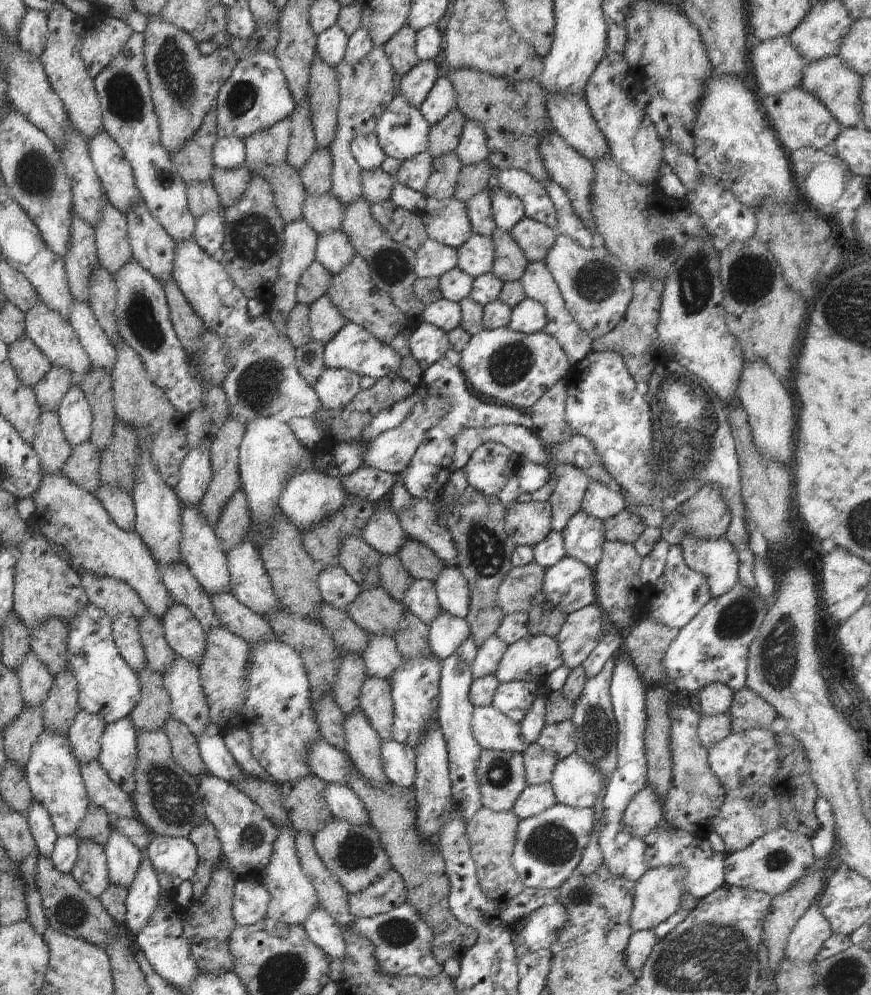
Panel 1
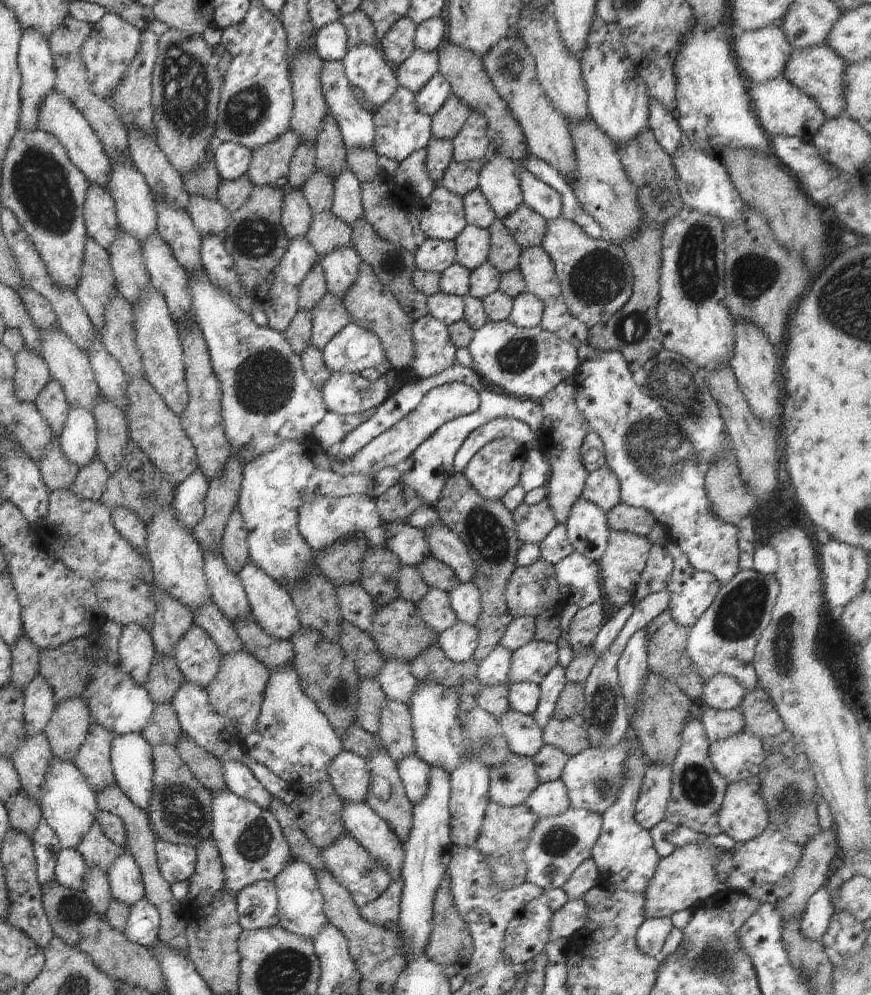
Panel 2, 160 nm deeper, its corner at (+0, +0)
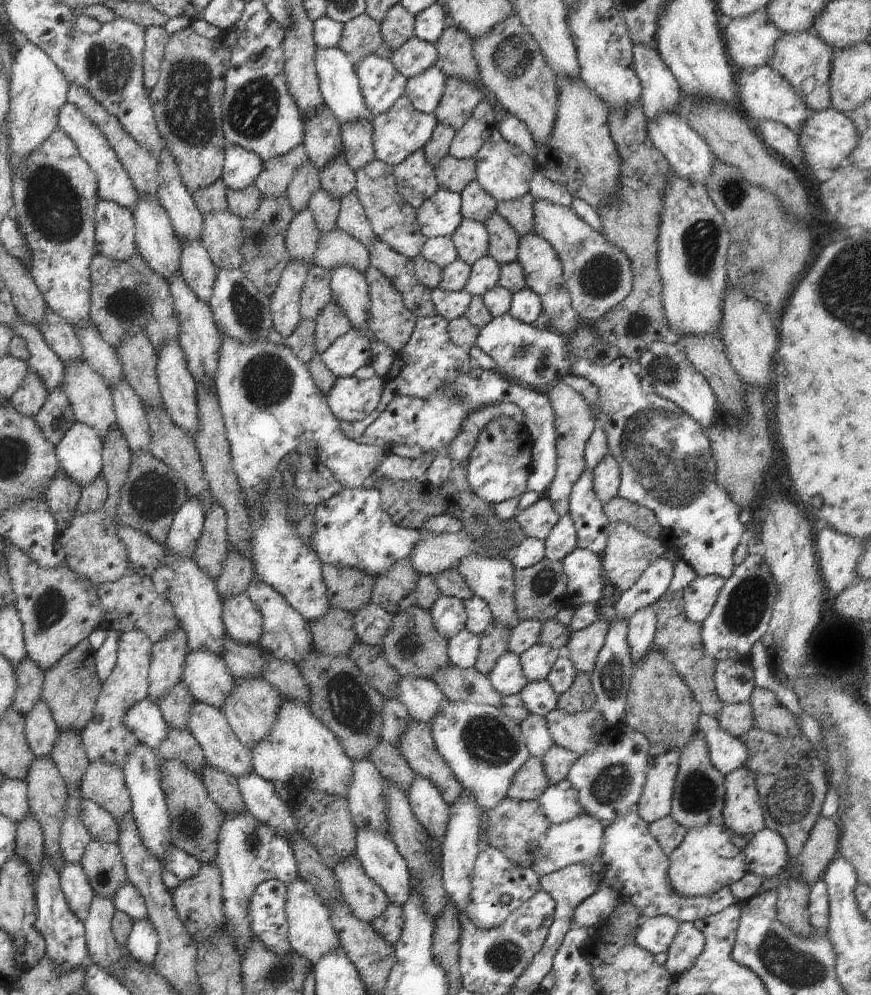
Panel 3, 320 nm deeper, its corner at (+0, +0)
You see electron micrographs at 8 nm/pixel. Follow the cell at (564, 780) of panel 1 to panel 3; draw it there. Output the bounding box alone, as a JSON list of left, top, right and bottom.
[566,723,651,824]

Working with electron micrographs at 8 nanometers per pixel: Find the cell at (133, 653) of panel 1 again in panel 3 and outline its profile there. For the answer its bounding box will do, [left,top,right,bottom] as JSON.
[81,630,153,768]

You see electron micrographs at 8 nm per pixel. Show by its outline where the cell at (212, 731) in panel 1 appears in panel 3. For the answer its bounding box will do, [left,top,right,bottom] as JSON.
[238,773,299,842]

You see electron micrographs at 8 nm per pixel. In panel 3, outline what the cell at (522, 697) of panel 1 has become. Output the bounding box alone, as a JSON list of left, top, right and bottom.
[519,679,558,717]

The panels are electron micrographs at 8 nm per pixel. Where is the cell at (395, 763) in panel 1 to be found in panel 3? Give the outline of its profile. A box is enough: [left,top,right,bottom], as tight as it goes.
[407,774,449,845]

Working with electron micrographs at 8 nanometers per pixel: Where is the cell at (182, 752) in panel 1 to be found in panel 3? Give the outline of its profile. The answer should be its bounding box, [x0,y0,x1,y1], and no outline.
[201,764,246,814]

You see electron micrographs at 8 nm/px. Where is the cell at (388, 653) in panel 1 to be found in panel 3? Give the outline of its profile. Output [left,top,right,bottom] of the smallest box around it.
[396,676,448,727]

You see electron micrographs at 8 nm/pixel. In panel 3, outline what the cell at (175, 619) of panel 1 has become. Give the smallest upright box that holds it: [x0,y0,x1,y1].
[182,649,235,710]

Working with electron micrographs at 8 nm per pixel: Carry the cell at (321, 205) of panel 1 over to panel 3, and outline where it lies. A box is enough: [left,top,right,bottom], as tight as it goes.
[314,228,371,274]

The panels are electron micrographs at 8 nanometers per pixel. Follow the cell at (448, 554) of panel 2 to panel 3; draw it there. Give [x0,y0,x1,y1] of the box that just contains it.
[457,557,519,630]

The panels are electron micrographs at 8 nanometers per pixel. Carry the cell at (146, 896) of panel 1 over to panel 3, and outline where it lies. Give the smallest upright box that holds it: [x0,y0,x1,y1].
[125,918,158,967]

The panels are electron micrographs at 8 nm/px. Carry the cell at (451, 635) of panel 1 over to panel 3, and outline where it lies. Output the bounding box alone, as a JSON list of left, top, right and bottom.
[447,628,481,669]

